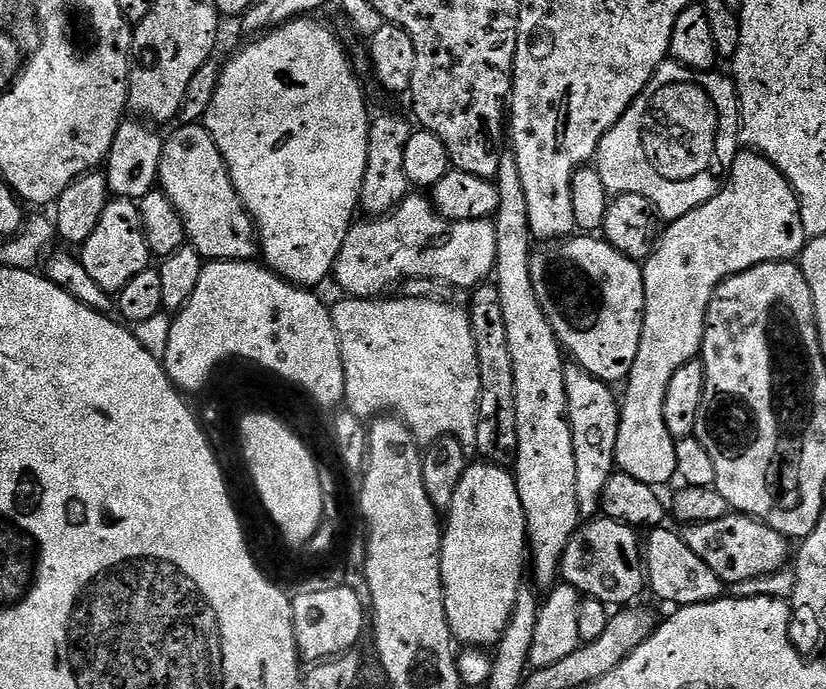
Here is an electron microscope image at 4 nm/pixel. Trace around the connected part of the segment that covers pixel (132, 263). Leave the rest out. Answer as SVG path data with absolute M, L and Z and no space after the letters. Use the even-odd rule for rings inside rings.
M109 199L94 234L90 234L79 249L78 258L82 266L86 266L86 274L90 274L90 278L94 278L94 282L109 294L119 294L126 282L145 272L150 267L150 253L137 201Z

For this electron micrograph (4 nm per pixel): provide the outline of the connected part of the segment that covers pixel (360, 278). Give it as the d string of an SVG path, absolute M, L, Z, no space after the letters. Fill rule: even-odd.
M409 194L393 212L387 212L384 216L375 218L364 218L364 221L353 223L352 229L346 234L346 242L342 242L342 250L336 259L334 269L334 281L341 288L343 295L348 298L358 300L371 300L380 298L385 295L387 288L392 288L395 284L400 284L403 280L445 280L448 284L453 284L456 288L465 288L471 290L478 284L485 283L493 275L496 266L496 225L491 219L486 220L463 220L454 222L453 220L444 220L441 216L436 215L432 210L431 199L424 194Z

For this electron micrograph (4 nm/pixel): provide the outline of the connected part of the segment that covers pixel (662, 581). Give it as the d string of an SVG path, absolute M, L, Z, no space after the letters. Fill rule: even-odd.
M668 526L653 528L647 533L642 544L642 563L646 573L646 584L660 600L665 600L671 606L694 606L695 604L709 604L721 599L725 595L726 585L723 580L686 546L681 533L671 532Z

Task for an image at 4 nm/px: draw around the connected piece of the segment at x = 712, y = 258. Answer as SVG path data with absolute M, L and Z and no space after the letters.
M755 150L737 151L732 169L720 189L702 206L690 210L682 218L671 221L663 229L662 235L651 256L643 261L644 289L646 306L644 307L644 325L642 342L638 346L638 358L630 370L623 385L618 442L616 443L616 468L653 486L668 484L677 479L676 440L666 430L666 418L662 406L666 406L666 390L670 378L686 366L686 362L697 359L704 341L704 323L706 310L714 290L723 280L742 274L759 264L792 262L804 251L806 237L800 221L800 203L789 180L774 165Z

